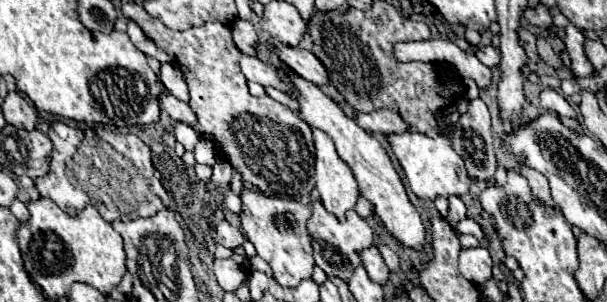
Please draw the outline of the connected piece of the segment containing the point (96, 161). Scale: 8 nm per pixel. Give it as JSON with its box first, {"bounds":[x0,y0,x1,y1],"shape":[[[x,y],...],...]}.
{"bounds":[36,120,168,222],"shape":[[[58,120],[50,124],[48,136],[54,144],[50,172],[44,178],[36,178],[36,188],[64,212],[76,216],[84,206],[90,205],[106,222],[130,222],[140,216],[154,216],[168,204],[168,194],[154,176],[150,148],[138,136],[116,134],[102,126],[74,128]]]}

